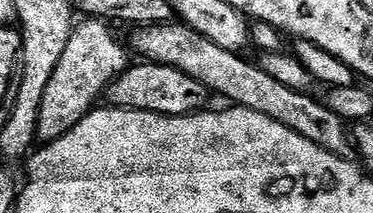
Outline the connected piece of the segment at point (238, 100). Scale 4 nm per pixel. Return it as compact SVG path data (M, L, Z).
M182 23L145 25L136 28L132 33L135 34L131 37L132 46L130 45L130 48L133 53L133 48L135 48L135 53L139 56L136 58L152 61L158 65L177 67L177 71L183 71L185 75L189 75L189 79L197 79L197 83L204 85L208 94L215 96L216 93L217 96L227 100L224 102L240 109L257 111L257 115L265 115L269 119L281 123L281 127L289 127L289 131L297 131L297 135L301 135L301 139L309 139L309 143L317 143L317 147L321 147L333 155L347 157L352 152L353 140L347 121L334 114L318 96L315 98L315 95L311 93L293 91L293 87L285 87L285 83L277 83L277 79L273 79L273 75L265 75L263 68L254 60L246 61L246 56L233 51L225 51L225 47L217 47L217 43L209 43L209 39L205 39L205 35L197 35L197 31L193 31L188 25Z

